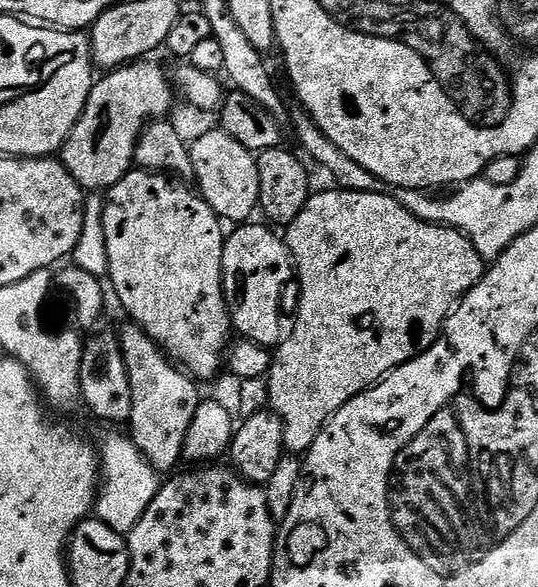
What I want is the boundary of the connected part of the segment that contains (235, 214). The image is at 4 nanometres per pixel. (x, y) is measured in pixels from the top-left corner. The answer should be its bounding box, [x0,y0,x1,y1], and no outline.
[190,129,259,224]

